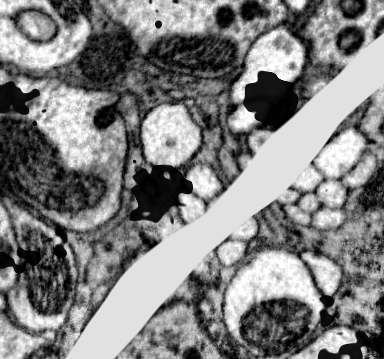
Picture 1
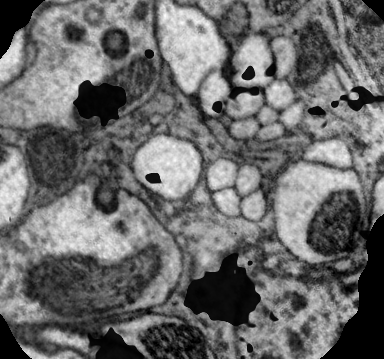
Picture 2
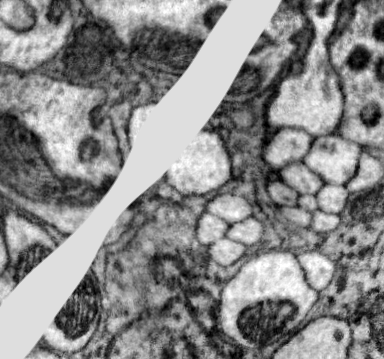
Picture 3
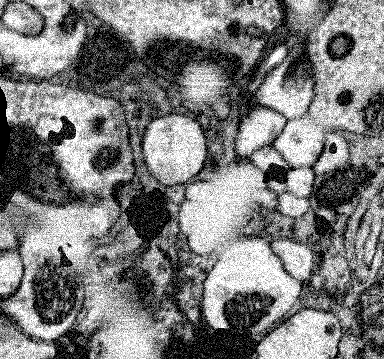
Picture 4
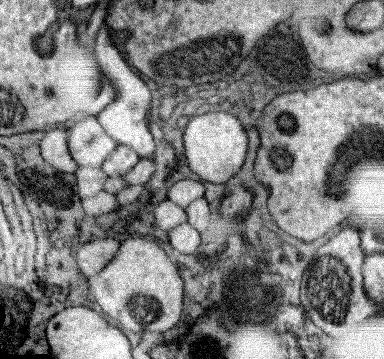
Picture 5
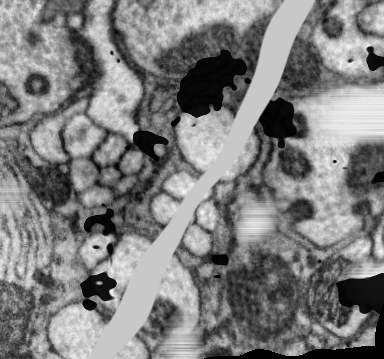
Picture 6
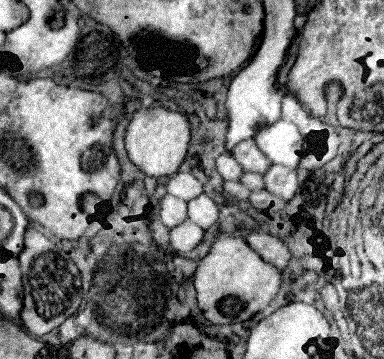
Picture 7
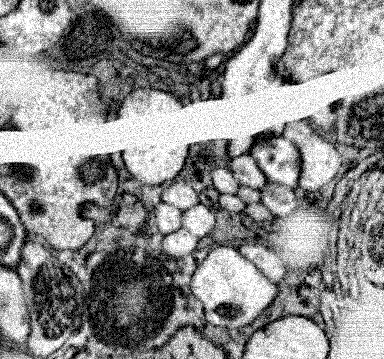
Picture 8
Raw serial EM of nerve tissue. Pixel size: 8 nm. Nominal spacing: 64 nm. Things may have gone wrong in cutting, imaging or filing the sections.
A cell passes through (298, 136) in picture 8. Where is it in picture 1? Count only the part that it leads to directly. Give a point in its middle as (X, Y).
(360, 175)

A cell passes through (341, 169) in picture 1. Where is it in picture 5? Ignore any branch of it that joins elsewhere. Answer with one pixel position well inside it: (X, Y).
(88, 146)

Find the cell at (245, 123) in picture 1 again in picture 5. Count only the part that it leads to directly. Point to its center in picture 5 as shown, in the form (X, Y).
(125, 120)

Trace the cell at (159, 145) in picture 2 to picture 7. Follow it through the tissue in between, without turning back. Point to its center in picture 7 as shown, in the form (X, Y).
(158, 141)

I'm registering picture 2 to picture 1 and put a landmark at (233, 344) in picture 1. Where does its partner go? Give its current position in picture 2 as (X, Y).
(323, 265)

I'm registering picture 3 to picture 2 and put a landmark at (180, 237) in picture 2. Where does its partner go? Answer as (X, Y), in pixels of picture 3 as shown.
(149, 215)

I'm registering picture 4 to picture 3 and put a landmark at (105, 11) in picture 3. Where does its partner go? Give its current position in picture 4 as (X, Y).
(123, 23)

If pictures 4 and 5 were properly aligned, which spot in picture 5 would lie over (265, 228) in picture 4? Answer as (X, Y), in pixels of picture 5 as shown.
(118, 228)

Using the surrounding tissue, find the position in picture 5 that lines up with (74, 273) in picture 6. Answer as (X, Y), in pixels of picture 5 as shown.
(79, 276)

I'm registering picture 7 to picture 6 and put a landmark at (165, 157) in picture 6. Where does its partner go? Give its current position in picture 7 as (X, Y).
(203, 165)

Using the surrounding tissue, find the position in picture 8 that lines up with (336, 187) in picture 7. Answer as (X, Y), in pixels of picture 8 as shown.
(340, 210)

